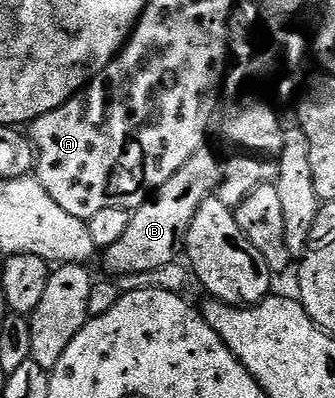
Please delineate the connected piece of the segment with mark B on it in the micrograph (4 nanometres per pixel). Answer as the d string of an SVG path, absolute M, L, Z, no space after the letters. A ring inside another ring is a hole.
M201 151L169 179L161 188L151 194L145 204L131 213L129 227L121 239L102 250L104 274L119 277L135 277L138 273L154 273L176 264L178 255L184 248L187 232L193 223L193 215L210 197L216 196L218 187L223 182L223 165L213 154Z

